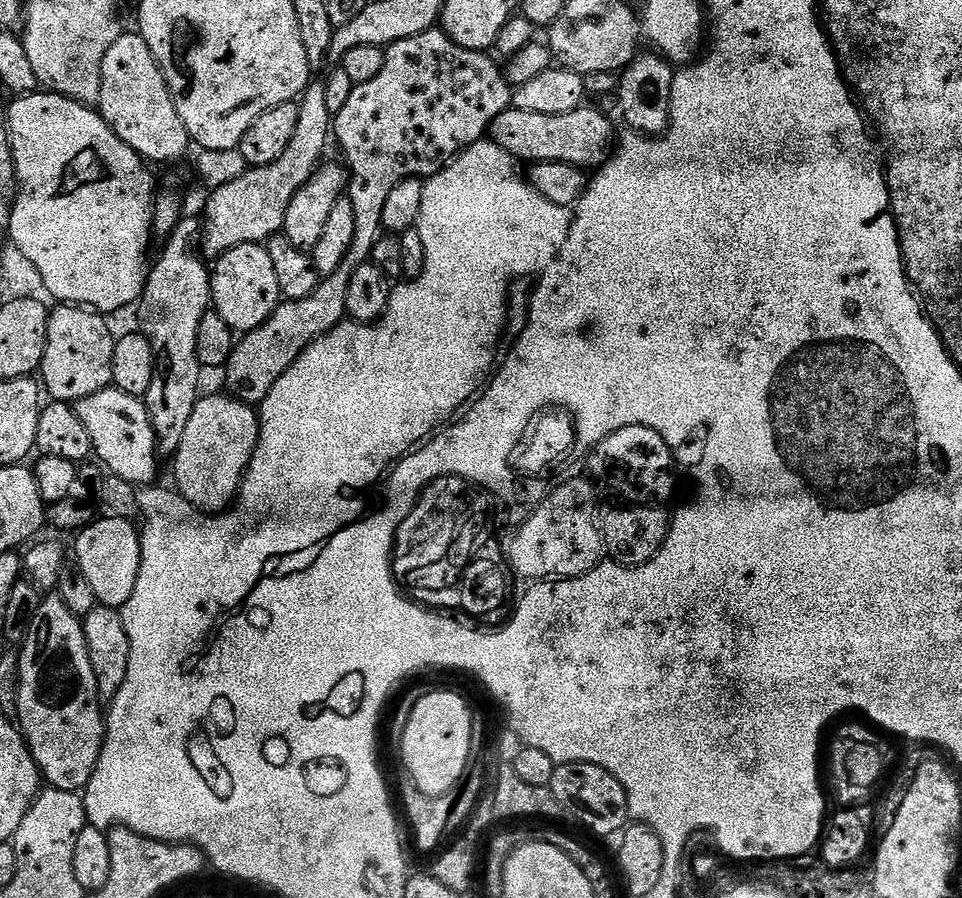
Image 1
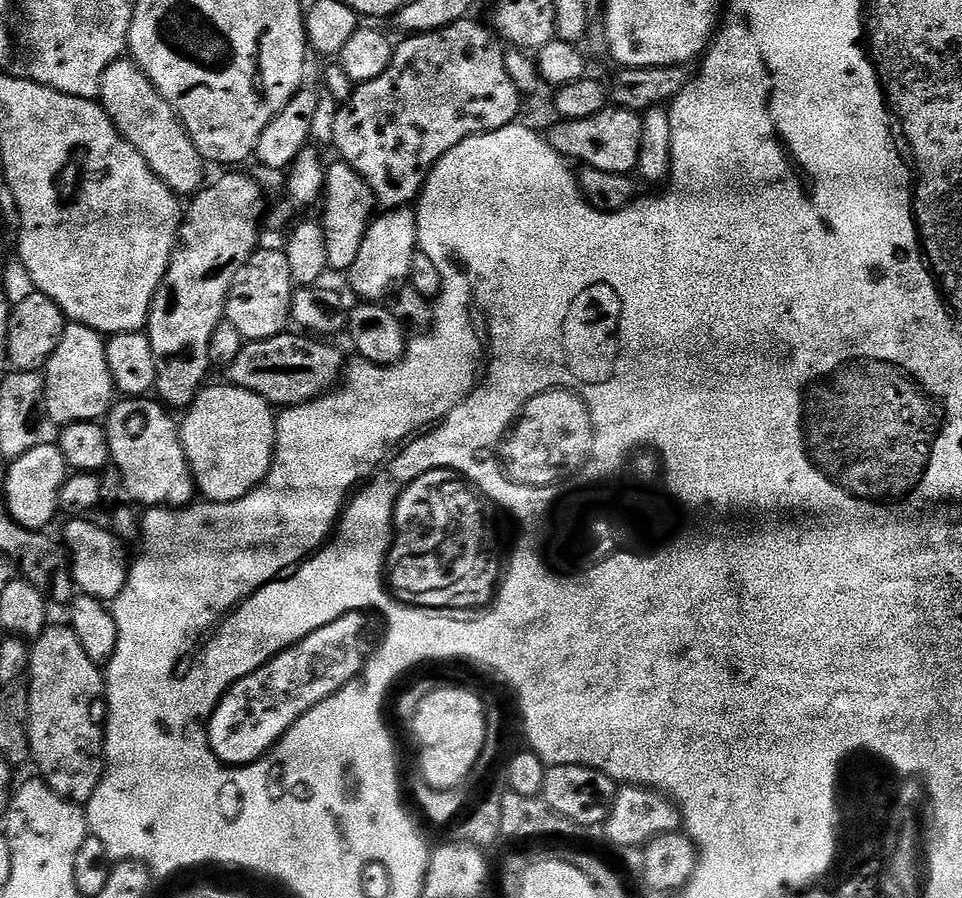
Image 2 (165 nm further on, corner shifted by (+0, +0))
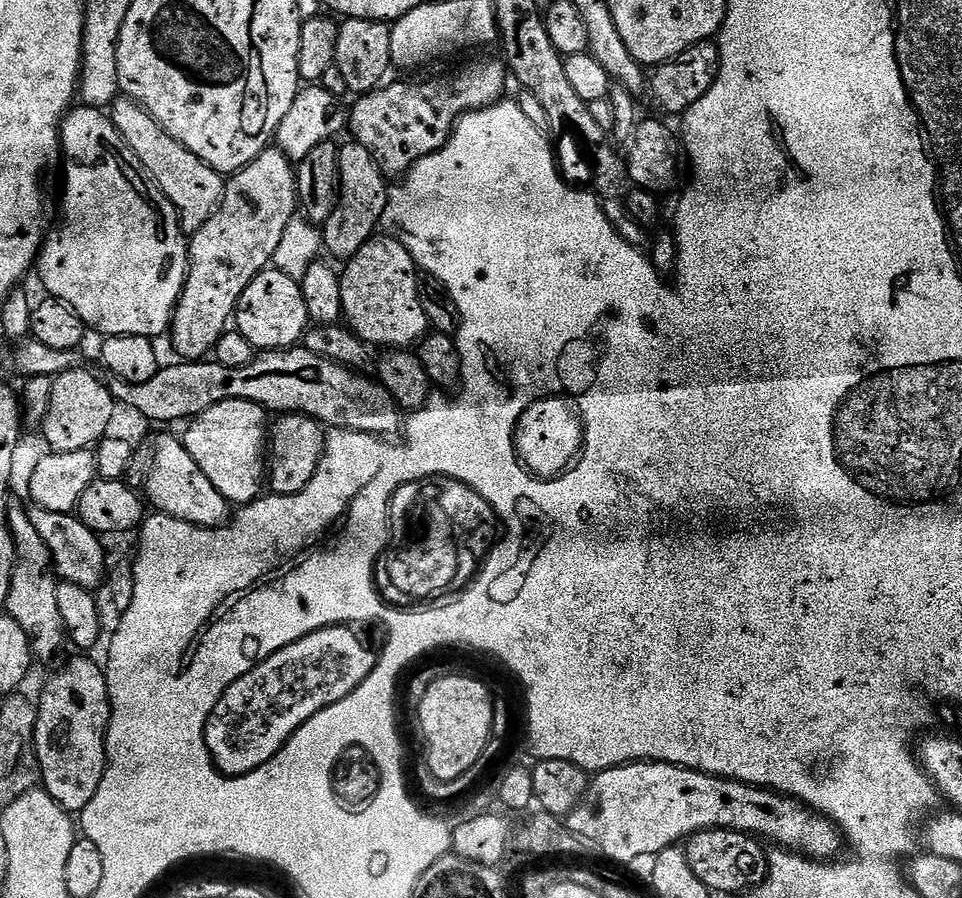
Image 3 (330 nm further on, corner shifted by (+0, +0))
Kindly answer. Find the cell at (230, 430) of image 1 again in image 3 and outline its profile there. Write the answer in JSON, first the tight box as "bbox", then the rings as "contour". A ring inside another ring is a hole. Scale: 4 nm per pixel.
{"bbox":[183,400,267,506],"contour":[[[227,400],[195,417],[183,435],[187,452],[220,493],[236,506],[252,503],[264,488],[266,476],[267,411],[260,404]]]}

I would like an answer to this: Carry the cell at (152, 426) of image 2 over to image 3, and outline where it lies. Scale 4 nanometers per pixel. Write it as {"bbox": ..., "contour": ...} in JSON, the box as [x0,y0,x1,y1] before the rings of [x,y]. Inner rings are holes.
{"bbox":[146,436,230,528],"contour":[[[160,436],[154,443],[152,473],[148,475],[146,500],[151,507],[152,504],[156,507],[153,509],[157,513],[197,524],[200,528],[219,528],[230,520],[228,499],[211,484],[210,478],[199,468],[198,462],[187,452],[183,439],[175,440],[172,436]]]}

